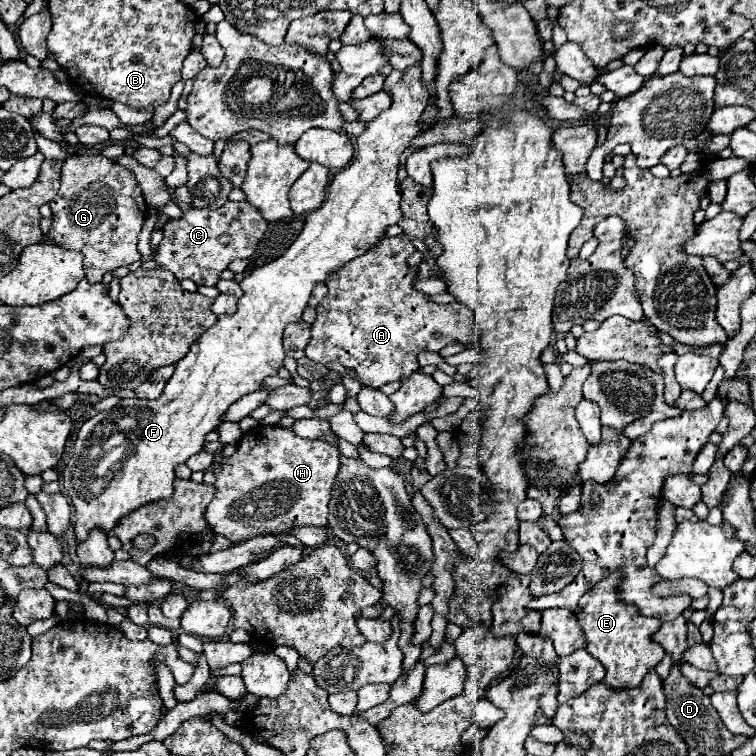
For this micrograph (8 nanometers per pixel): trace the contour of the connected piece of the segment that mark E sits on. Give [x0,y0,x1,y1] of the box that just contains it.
[574,570,664,688]

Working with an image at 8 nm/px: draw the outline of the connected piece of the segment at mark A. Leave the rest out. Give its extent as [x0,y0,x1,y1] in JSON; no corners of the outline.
[306,234,478,388]

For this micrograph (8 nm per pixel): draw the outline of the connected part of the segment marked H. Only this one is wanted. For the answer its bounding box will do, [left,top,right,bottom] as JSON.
[206,426,340,542]

